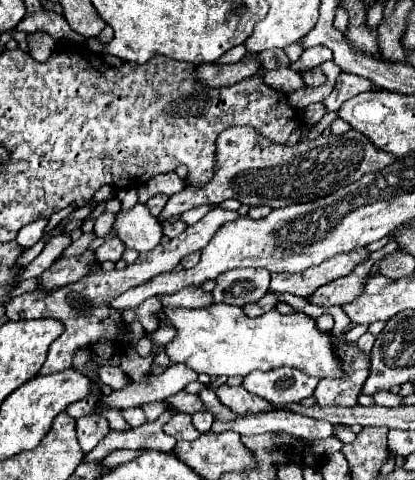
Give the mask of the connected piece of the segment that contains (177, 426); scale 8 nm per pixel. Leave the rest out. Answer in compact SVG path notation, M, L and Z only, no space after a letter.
M177 413L164 425L164 433L172 435L176 441L194 441L200 433L192 425L191 415Z

